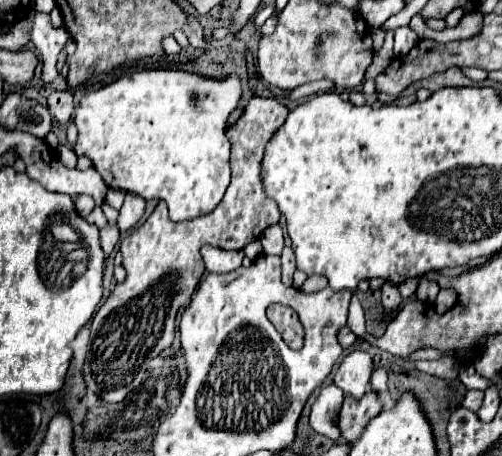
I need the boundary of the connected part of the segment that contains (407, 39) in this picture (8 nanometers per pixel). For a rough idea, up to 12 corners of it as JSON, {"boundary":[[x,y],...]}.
{"boundary":[[410,28],[395,30],[395,55],[403,57],[419,41]]}

